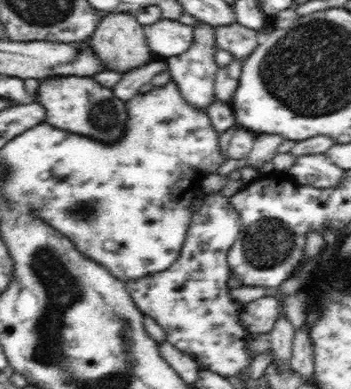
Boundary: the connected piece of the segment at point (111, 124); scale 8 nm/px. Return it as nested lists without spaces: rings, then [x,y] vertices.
[[[56,76],[39,80],[39,92],[34,103],[40,104],[47,111],[46,123],[57,127],[59,130],[85,135],[92,139],[98,139],[100,143],[118,143],[119,139],[127,132],[126,103],[114,96],[112,89],[102,86],[100,82],[91,76]]]

